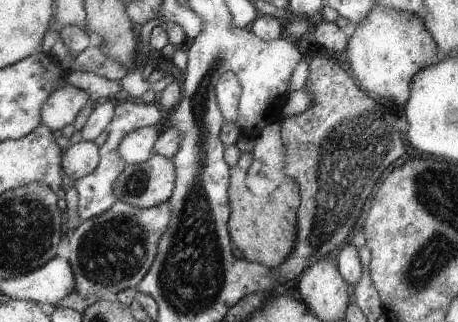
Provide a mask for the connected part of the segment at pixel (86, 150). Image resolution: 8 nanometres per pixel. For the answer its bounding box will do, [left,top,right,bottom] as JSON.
[62,141,100,183]

